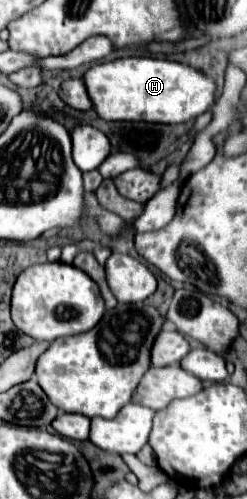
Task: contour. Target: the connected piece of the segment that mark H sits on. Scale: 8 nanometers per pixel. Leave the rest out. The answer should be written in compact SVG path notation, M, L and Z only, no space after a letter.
M119 58L105 64L95 64L83 76L87 82L87 90L91 90L91 102L95 110L99 110L101 118L107 120L133 120L133 122L157 122L157 124L181 124L187 120L195 120L199 114L207 112L217 94L217 86L209 74L197 70L189 64L163 60L163 58Z

